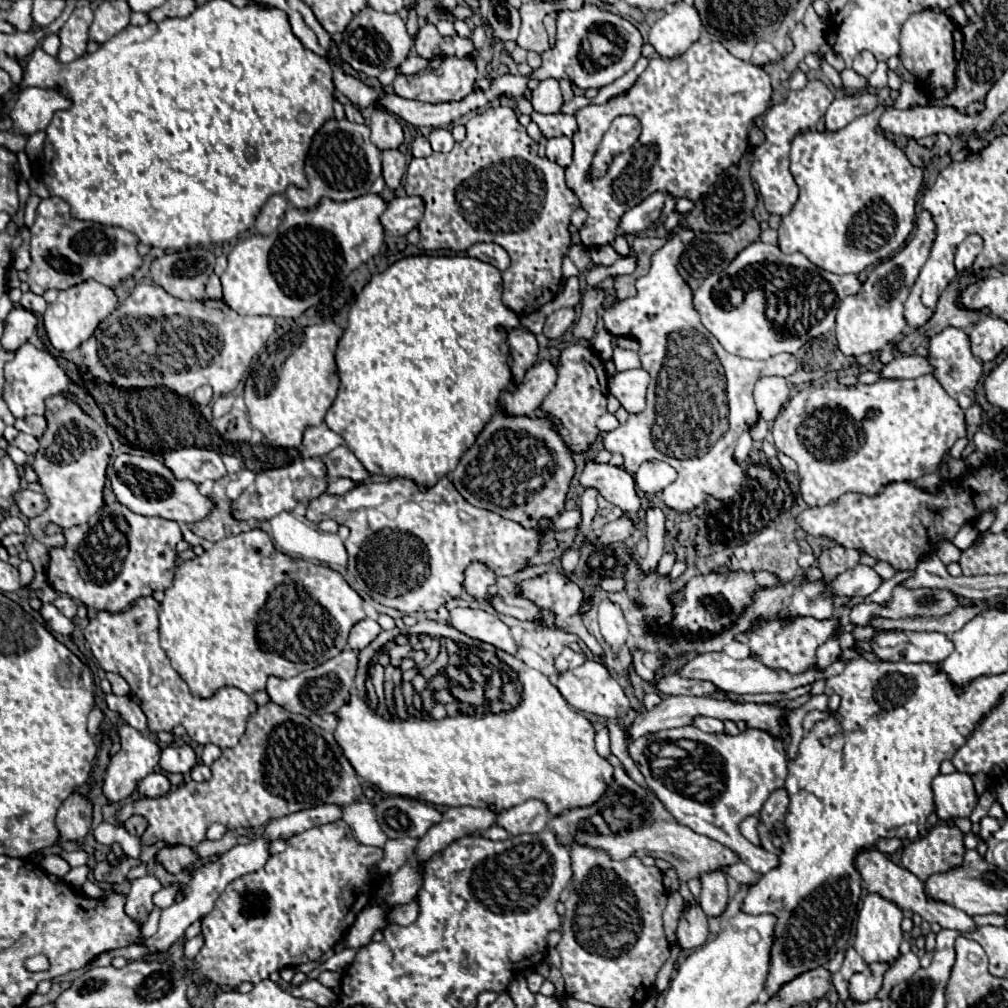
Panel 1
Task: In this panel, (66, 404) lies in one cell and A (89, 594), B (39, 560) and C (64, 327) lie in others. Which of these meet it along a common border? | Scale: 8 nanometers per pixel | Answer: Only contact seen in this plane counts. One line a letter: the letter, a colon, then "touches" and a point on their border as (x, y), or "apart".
A: touches (87, 520)
B: touches (40, 542)
C: apart

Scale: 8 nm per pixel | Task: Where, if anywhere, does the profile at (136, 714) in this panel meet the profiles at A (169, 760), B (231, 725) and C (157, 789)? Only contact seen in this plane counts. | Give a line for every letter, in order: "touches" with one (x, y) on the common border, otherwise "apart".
A: apart
B: touches (144, 716)
C: apart

